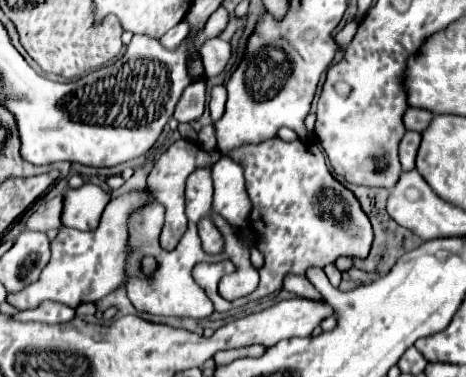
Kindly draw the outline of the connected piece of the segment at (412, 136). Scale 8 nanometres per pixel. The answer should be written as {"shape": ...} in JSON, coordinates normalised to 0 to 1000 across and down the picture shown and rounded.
{"shape":[[[871,347],[871,358],[858,374],[858,432],[863,432],[863,454],[880,454],[888,448],[888,422],[893,422],[893,401],[901,385],[906,358],[893,347]]]}

